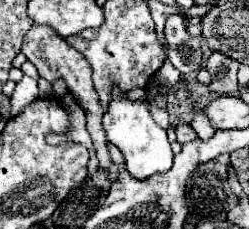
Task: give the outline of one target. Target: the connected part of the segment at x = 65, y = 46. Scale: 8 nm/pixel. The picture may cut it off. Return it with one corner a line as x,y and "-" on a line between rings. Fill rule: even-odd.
32,26
26,32
24,44
22,44
22,52
26,54
26,58
38,68
38,74
42,78
46,78
48,82
54,82
56,78
64,78
68,84
68,94
74,98
74,102
86,112
86,122
88,122
88,132
92,136
94,142
94,150
98,156
98,164
102,170
106,170
106,176
112,182
118,180
118,166
112,162
110,152
108,152
108,138
106,132
102,130
102,118
104,118
104,110
102,104
98,102
98,92
94,90
92,84
92,74
90,74
90,64
86,62
86,58
82,58
82,54
78,50
74,50
64,38
60,38
58,34
54,34
54,30
50,30
48,26

